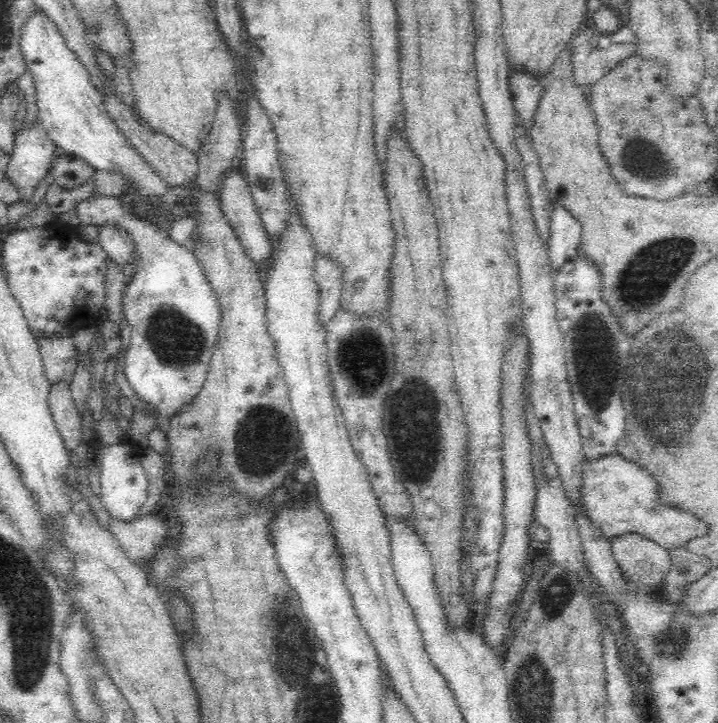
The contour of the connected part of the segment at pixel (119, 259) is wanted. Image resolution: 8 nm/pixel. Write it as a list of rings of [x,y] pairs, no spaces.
[[[108,226],[99,227],[99,238],[103,250],[120,266],[128,266],[134,260],[136,247],[134,239],[122,229]]]

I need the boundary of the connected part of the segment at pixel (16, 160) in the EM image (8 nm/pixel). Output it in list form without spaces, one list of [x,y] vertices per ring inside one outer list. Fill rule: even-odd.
[[[38,115],[34,122],[15,127],[12,136],[12,151],[3,178],[10,180],[10,184],[14,186],[20,200],[28,200],[28,198],[34,196],[34,192],[46,180],[46,176],[54,170],[54,166],[60,160],[62,152],[64,150],[55,140],[50,138],[41,116]]]

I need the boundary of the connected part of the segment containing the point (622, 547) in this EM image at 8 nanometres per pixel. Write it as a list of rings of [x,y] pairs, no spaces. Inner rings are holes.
[[[636,534],[610,537],[611,557],[624,576],[647,589],[658,589],[671,561],[662,547]]]

